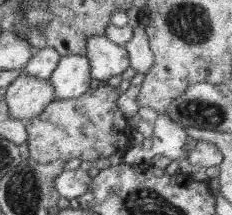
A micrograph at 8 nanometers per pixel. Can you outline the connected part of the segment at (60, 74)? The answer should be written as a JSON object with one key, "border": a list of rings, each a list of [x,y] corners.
{"border":[[[78,54],[67,55],[60,57],[60,61],[56,66],[56,69],[52,72],[49,80],[54,86],[53,92],[55,92],[56,99],[75,99],[85,94],[89,90],[89,84],[91,84],[91,67],[89,59],[86,56]]]}

